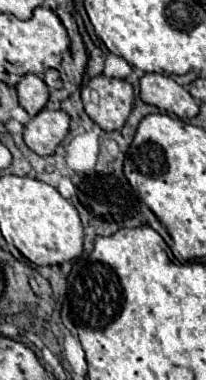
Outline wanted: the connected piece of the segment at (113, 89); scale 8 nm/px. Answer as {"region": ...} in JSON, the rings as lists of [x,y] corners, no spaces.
{"region":[[[98,75],[82,89],[84,111],[104,131],[116,131],[126,123],[132,109],[132,99],[134,89],[124,79]]]}

